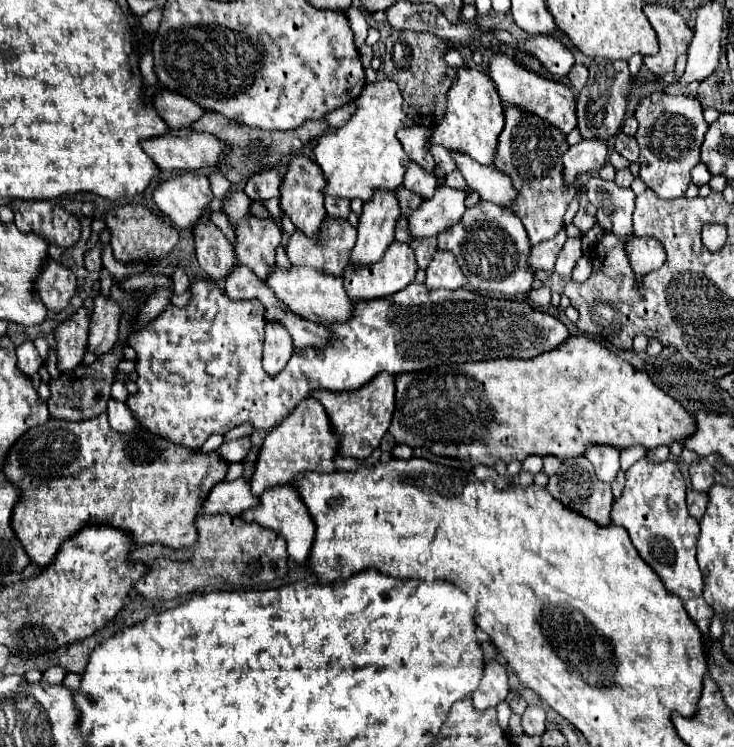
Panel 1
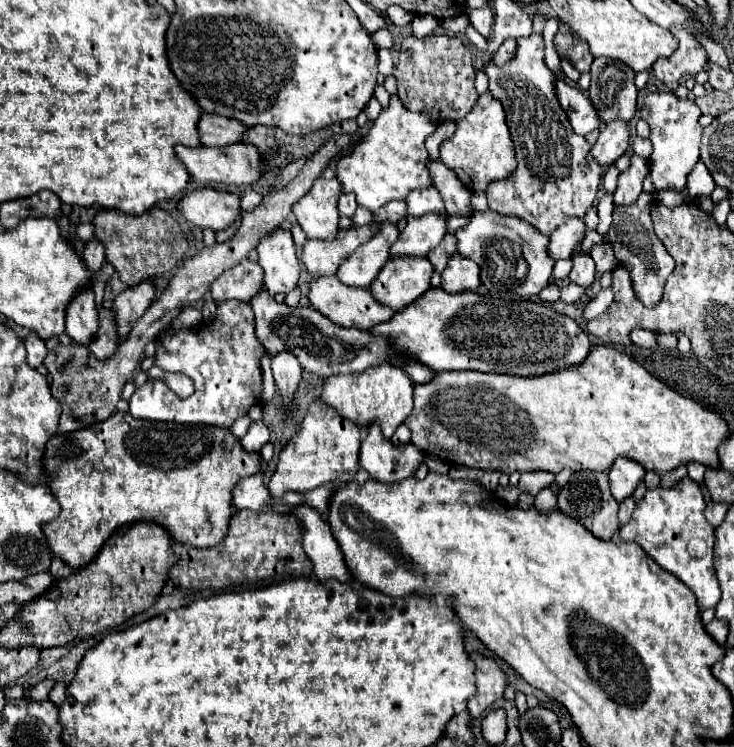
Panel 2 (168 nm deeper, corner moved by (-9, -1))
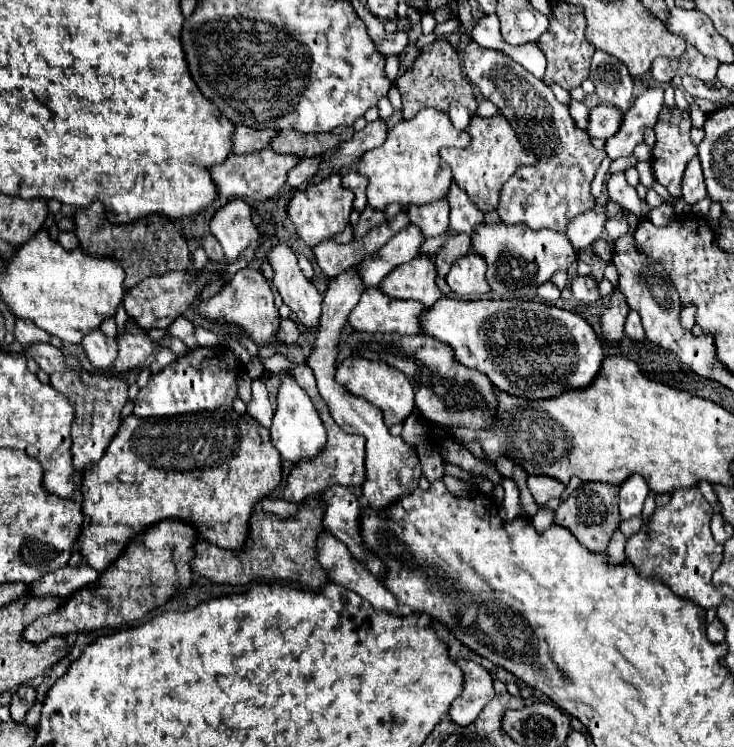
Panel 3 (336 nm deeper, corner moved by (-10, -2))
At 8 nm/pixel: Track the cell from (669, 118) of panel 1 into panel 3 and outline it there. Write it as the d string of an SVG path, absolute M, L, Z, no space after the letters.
M663 105L663 111L659 113L659 121L655 125L657 133L657 143L653 147L653 173L655 179L667 187L667 191L673 197L681 197L681 181L687 163L697 157L697 147L691 141L691 111L689 109L679 109L679 107L667 107Z

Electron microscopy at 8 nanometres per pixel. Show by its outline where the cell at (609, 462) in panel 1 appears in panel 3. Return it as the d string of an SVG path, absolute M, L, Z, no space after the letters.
M631 475L627 477L627 481L623 481L619 485L619 511L623 519L631 519L635 515L641 513L643 509L643 501L649 493L647 483L643 481L643 477L639 475Z

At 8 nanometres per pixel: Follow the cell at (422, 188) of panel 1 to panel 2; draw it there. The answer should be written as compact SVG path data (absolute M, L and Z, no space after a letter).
M426 188L426 190L414 190L410 192L410 196L406 196L406 208L408 208L408 216L424 216L428 212L436 212L436 214L444 214L444 204L442 198L438 194L438 190Z

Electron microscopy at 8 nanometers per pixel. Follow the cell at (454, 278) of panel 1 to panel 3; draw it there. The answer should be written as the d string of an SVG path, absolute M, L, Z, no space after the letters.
M469 251L465 257L459 257L451 265L451 271L447 273L445 279L451 291L459 297L483 295L489 291L489 285L485 281L485 271L487 271L487 263L483 261L483 257Z

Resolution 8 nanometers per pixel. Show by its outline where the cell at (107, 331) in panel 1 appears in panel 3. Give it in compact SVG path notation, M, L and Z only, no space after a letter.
M179 271L179 273L165 273L165 275L155 275L155 277L147 277L143 279L139 285L135 285L133 289L129 289L123 297L123 307L127 311L129 317L135 319L139 329L167 329L195 299L195 295L201 291L203 285L207 285L207 281L211 281L213 277L205 277L199 275L193 283L189 281L191 275L187 271Z

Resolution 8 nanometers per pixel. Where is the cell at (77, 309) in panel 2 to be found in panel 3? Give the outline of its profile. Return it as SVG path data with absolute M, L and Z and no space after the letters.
M99 327L91 329L83 341L81 341L85 355L89 357L89 361L97 367L97 369L107 369L111 367L111 361L115 359L117 353L117 345L115 339L109 339Z

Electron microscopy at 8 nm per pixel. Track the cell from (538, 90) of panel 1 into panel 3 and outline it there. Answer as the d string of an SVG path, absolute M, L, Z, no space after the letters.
M597 105L589 111L589 123L587 133L597 139L607 139L617 133L621 125L621 113L617 109L611 109L611 105Z

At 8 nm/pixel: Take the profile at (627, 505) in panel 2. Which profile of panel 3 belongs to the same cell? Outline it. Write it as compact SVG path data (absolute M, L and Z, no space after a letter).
M617 529L611 537L611 543L607 547L607 557L609 557L609 563L625 563L625 557L623 557L623 545L625 545L625 535L621 533L621 529Z

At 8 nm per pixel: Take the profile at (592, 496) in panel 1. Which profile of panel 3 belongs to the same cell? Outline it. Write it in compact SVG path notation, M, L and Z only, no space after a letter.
M581 483L581 487L575 489L569 499L561 501L559 509L555 511L555 523L567 527L589 551L603 553L609 545L609 539L611 539L613 531L621 523L617 503L619 503L619 487L617 485Z

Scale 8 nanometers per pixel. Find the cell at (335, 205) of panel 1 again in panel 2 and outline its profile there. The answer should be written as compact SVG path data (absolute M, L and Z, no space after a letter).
M342 194L342 196L340 196L338 210L340 210L340 214L342 214L342 216L346 216L346 218L352 218L352 214L356 212L356 208L358 208L358 204L356 204L354 196L350 196L350 194Z

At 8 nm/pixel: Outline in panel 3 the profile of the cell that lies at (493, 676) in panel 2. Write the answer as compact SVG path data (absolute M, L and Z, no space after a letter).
M457 661L457 665L463 669L465 687L463 695L455 699L455 705L451 705L449 717L459 725L469 725L471 721L477 719L483 707L495 697L493 677L485 667L473 661Z

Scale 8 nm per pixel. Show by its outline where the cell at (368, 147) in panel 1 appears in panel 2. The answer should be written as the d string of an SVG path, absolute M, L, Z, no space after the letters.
M392 96L390 106L380 112L378 120L360 144L352 146L348 154L338 160L338 180L344 192L354 192L360 206L376 212L390 200L404 200L416 188L430 188L428 152L424 148L426 136L436 132L436 124L426 114L408 112L398 96Z

